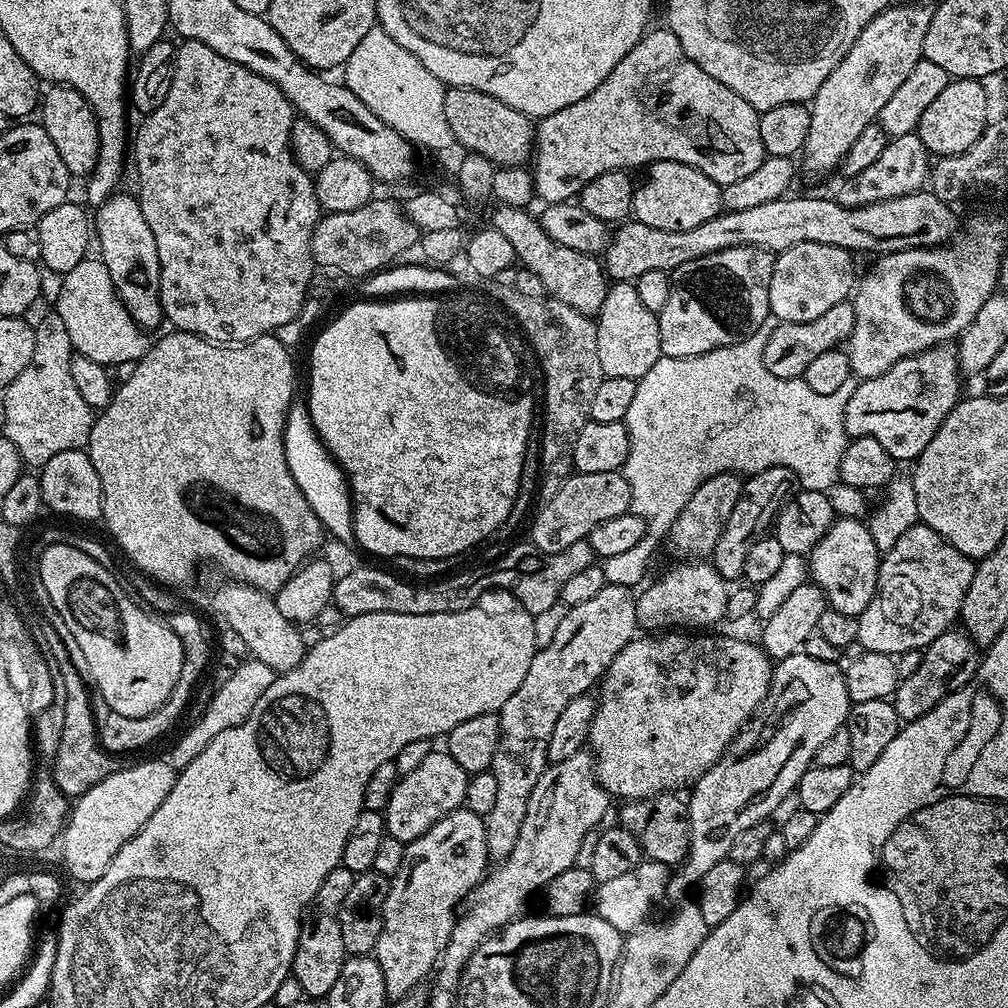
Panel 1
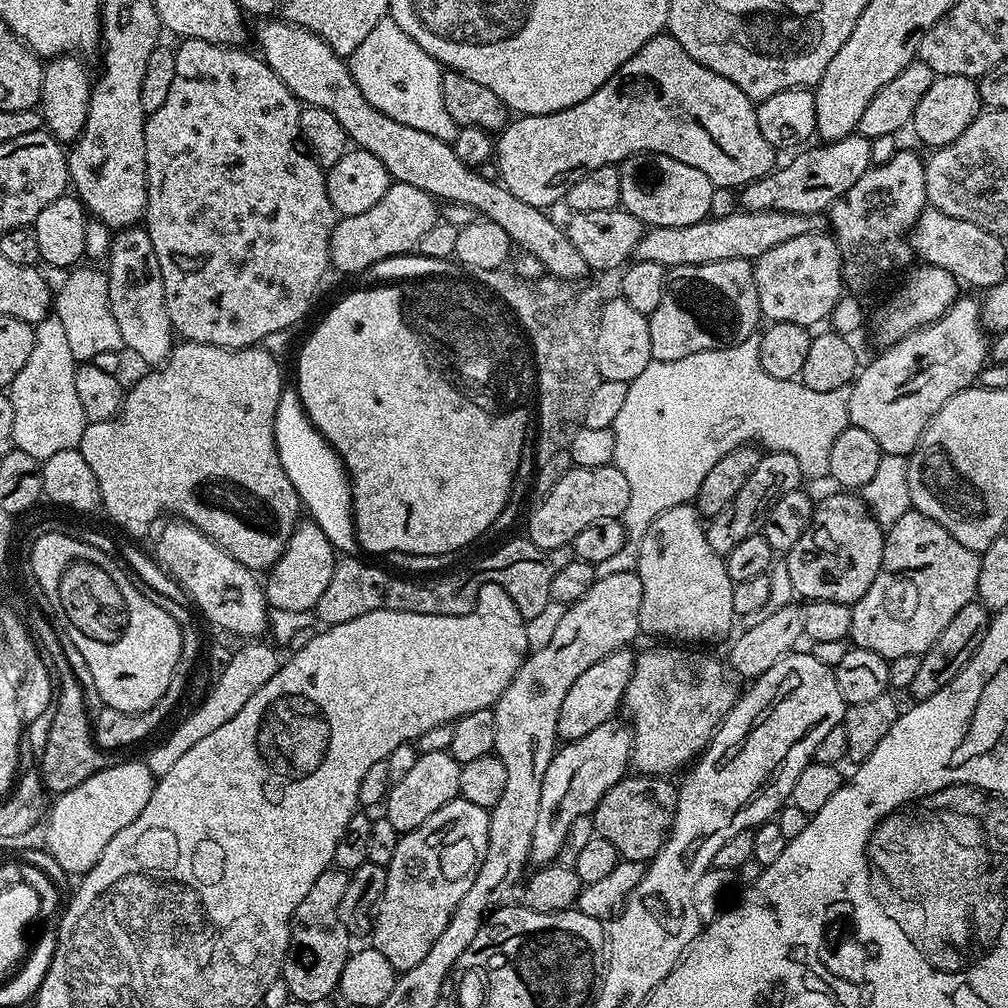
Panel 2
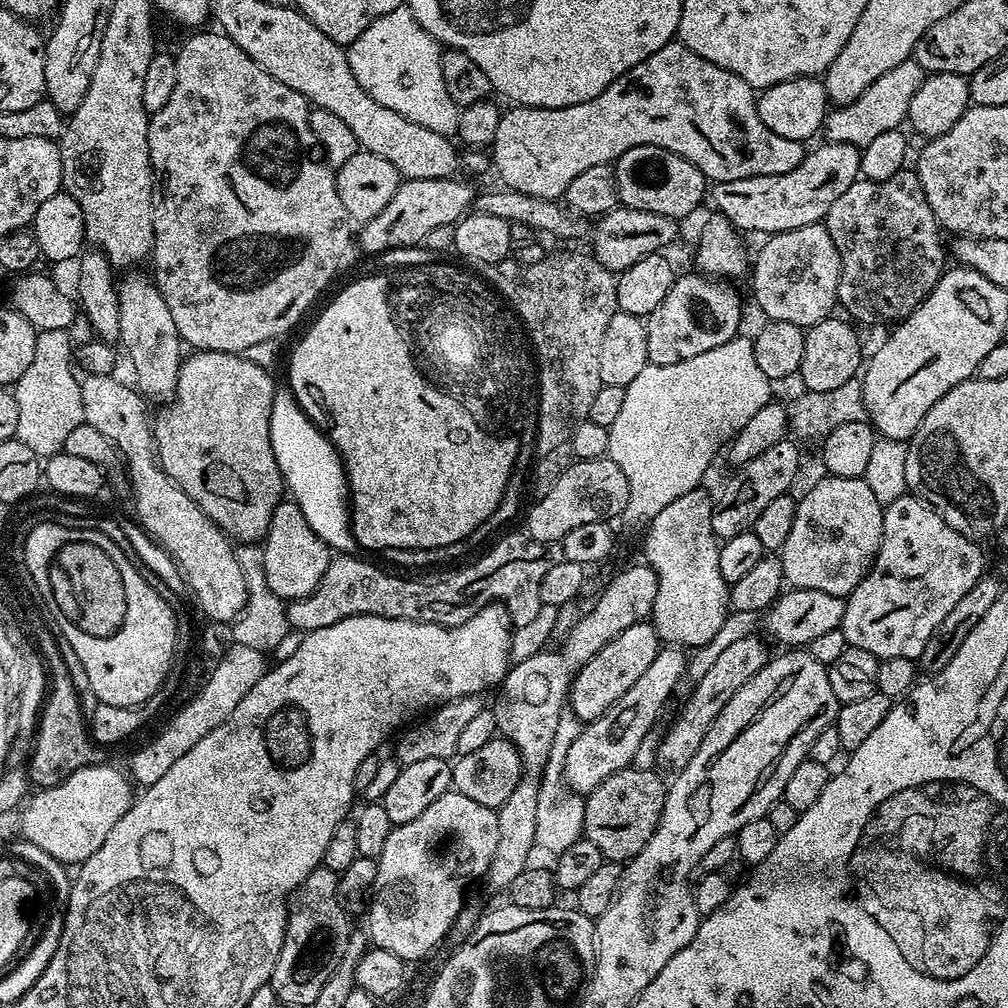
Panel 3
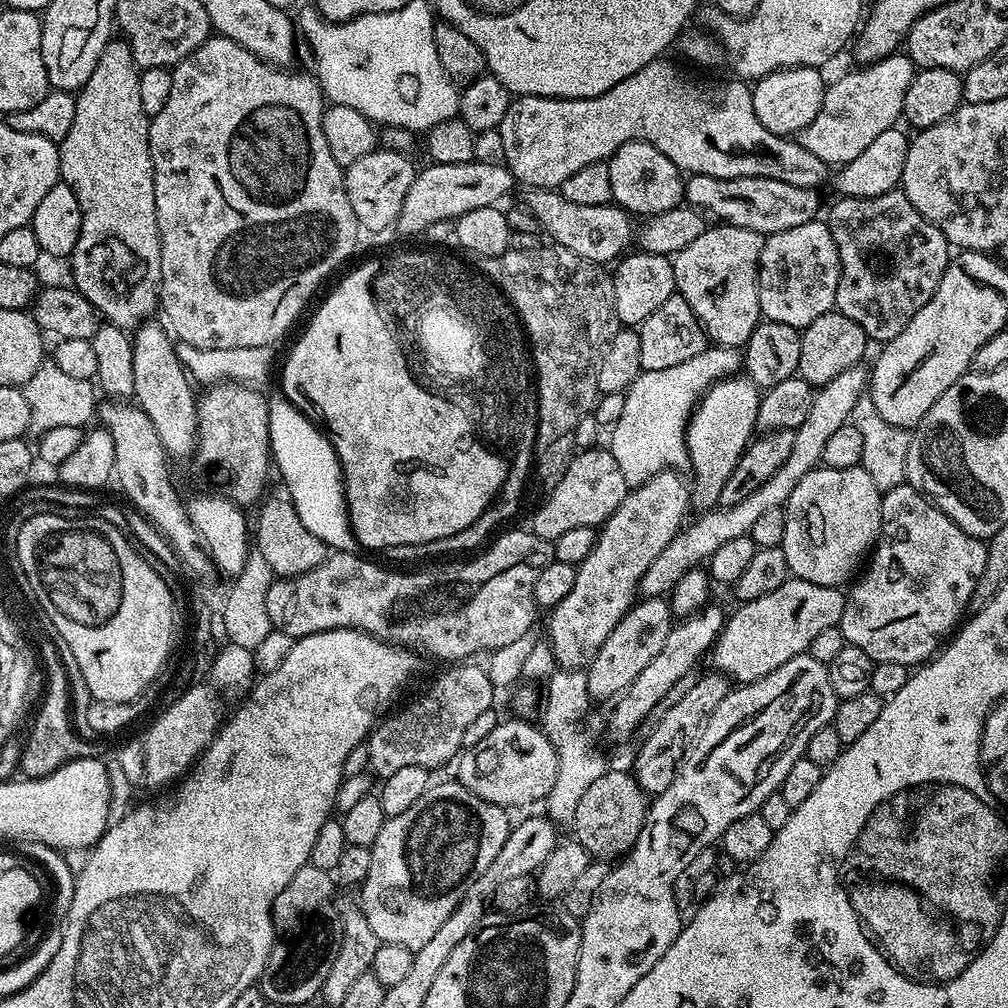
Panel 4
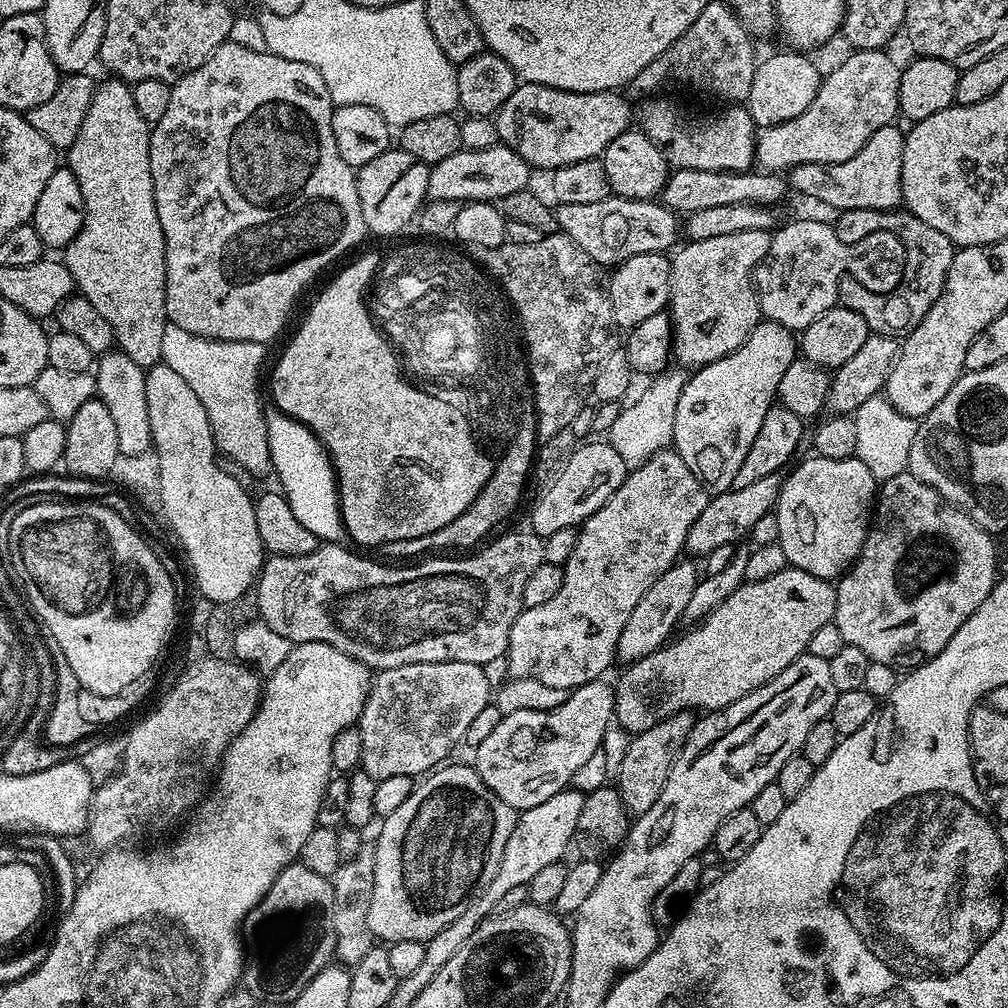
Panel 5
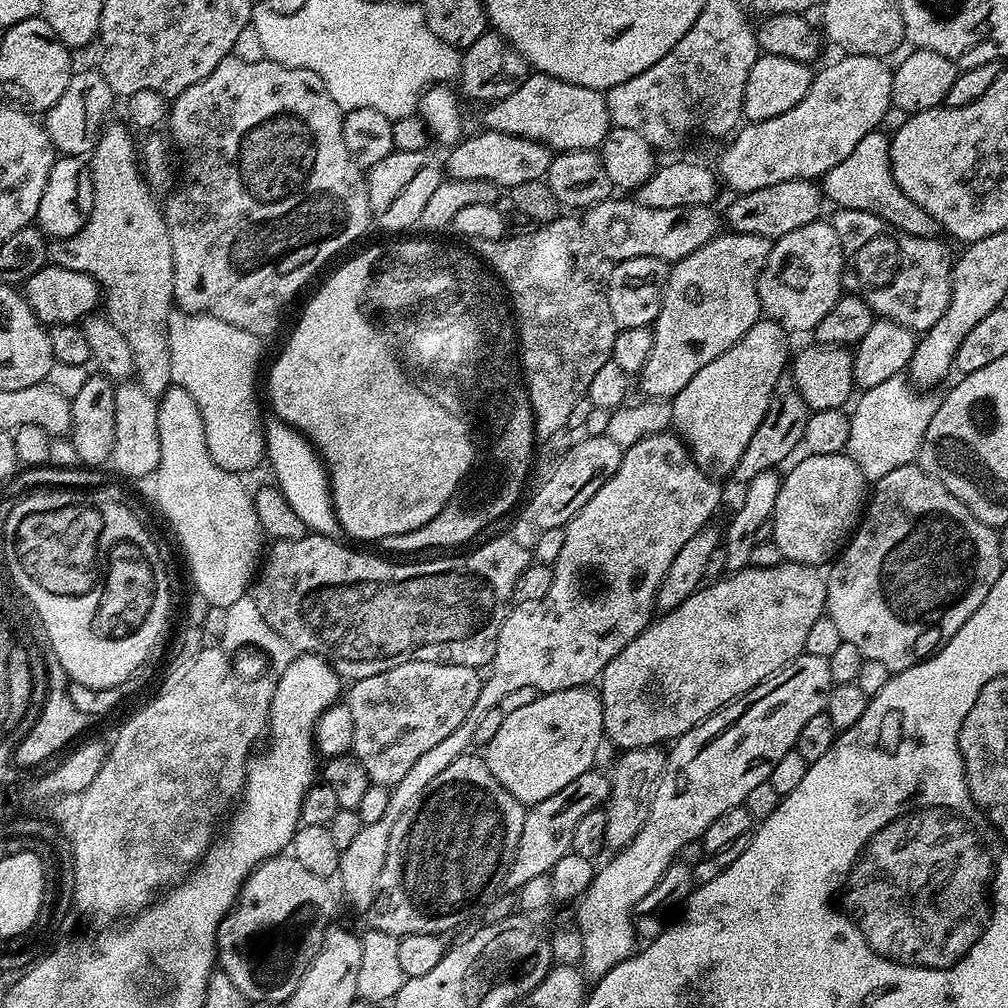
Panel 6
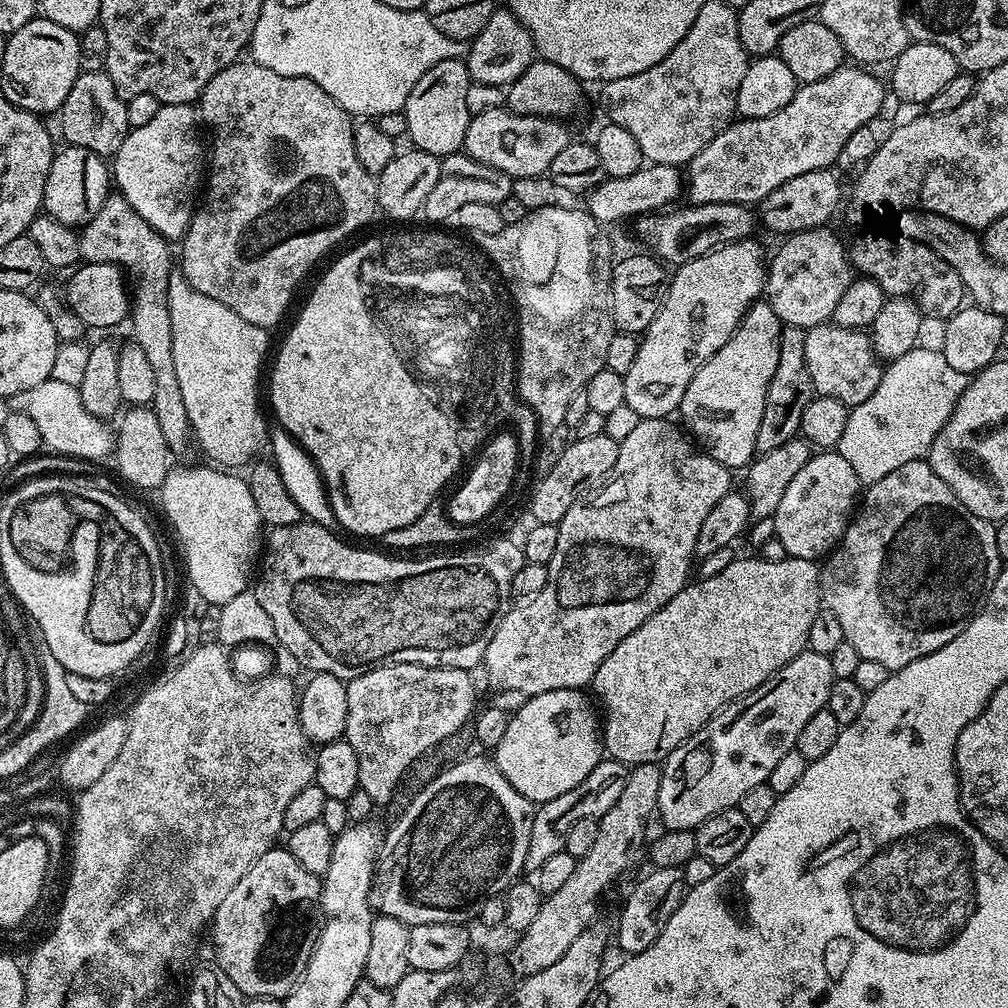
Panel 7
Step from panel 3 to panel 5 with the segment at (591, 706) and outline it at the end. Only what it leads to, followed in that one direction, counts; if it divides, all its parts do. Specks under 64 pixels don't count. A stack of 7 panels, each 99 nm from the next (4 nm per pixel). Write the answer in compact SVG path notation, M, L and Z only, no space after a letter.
M683 560L667 568L658 578L658 582L654 582L654 586L650 586L650 590L642 594L642 602L634 606L630 618L626 621L626 627L622 630L622 638L618 638L615 657L617 661L624 660L623 663L629 665L635 660L646 658L646 654L668 643L670 637L677 631L676 623L679 625L683 621L686 602L690 602L698 579L696 568L691 564L693 561Z

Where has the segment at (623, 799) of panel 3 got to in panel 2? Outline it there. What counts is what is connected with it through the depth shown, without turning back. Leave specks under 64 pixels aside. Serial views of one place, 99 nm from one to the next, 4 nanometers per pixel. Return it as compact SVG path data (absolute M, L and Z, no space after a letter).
M628 774L624 779L618 781L614 786L610 786L610 790L606 790L606 794L602 794L602 802L598 802L598 806L592 811L592 826L595 835L606 838L606 842L610 842L616 848L616 852L625 860L639 860L641 862L647 862L652 860L657 854L658 850L662 850L662 846L668 841L668 835L672 829L672 823L674 822L674 814L676 813L676 807L678 806L678 788L675 783L671 784L671 779L662 776L650 776L647 774Z

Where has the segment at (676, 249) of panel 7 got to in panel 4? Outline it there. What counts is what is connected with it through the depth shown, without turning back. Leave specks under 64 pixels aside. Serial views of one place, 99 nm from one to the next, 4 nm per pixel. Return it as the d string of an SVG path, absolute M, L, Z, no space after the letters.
M534 188L525 193L523 207L528 208L530 214L534 214L534 218L538 218L543 235L553 244L561 244L566 250L574 250L578 258L586 258L604 266L609 263L607 260L619 261L633 247L633 217L615 203L578 206L575 202L562 198L559 190L551 188Z

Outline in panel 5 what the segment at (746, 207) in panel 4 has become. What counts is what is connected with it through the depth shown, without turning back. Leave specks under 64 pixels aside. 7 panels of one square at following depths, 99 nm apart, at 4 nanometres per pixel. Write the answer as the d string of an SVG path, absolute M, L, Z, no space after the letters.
M678 168L664 183L662 203L677 214L687 214L707 210L710 206L730 206L731 204L766 204L776 206L784 196L786 184L779 175L763 170L747 172L719 172L718 170L698 170Z

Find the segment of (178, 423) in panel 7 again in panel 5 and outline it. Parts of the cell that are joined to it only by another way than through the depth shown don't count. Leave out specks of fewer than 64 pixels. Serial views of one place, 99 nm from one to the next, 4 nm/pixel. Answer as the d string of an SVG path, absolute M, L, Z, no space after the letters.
M115 78L104 79L108 80L101 79L97 83L96 93L90 102L90 110L86 110L86 119L82 121L82 130L78 134L78 138L74 138L74 142L66 150L66 156L68 156L66 166L74 174L74 178L78 178L78 186L82 190L84 221L80 233L69 242L67 248L63 249L62 259L64 265L70 270L75 291L84 296L86 302L90 302L90 306L94 306L94 310L98 310L98 314L102 314L102 318L106 318L106 322L110 322L112 334L119 350L129 355L131 361L137 363L142 369L147 370L161 363L162 334L169 324L166 314L166 246L162 234L162 222L158 222L158 210L154 202L154 182L150 174L150 125L144 121L142 114L138 114L138 106L134 106L134 94L129 85L125 81Z

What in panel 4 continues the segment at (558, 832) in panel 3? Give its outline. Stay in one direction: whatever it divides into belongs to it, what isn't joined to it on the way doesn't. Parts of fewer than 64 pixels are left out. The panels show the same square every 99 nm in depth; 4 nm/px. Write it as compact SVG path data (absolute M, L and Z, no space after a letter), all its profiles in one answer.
M538 642L526 658L523 679L528 682L544 680L542 711L538 720L548 735L548 741L557 746L572 744L572 760L561 758L558 762L558 776L554 778L554 786L550 786L550 794L546 798L548 819L557 826L568 826L571 825L574 810L578 810L578 802L582 794L586 794L590 782L594 782L594 778L602 778L606 770L603 758L595 752L587 734L584 733L584 715L588 712L588 704L590 705L588 673L584 670L561 668L556 663L556 655L551 647L547 643Z

